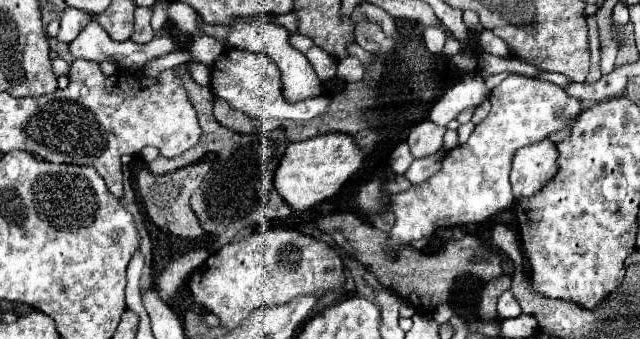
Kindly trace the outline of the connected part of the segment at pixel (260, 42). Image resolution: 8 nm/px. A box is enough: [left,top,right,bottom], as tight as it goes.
[224,16,324,102]

